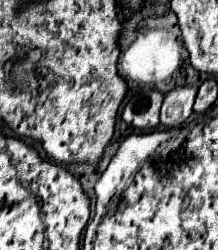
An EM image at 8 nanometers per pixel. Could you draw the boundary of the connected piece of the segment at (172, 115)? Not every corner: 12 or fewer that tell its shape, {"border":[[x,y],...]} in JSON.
{"border":[[195,85],[167,91],[161,125],[179,127],[193,113]]}

